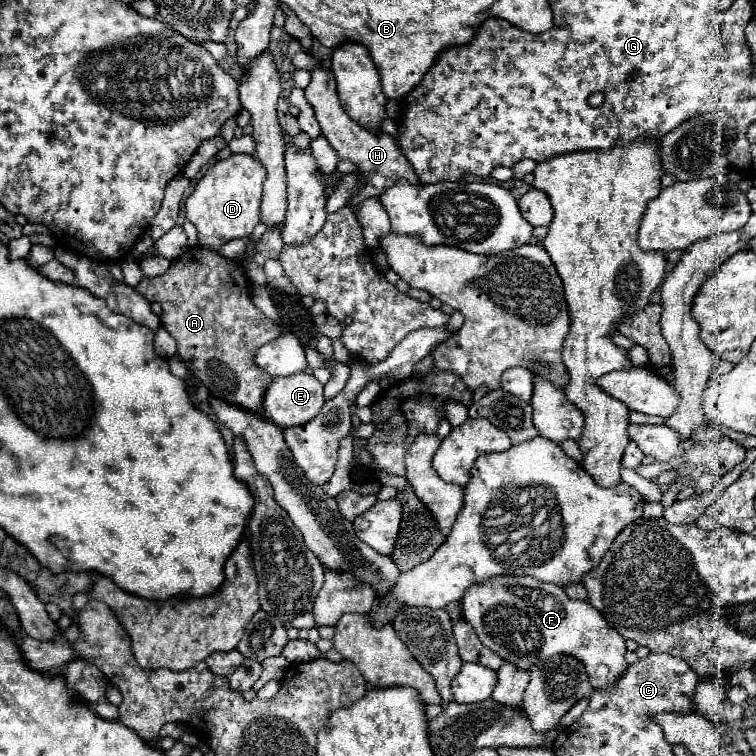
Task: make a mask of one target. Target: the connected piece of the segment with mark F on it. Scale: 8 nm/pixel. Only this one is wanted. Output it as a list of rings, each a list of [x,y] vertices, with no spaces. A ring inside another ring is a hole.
[[[497,575],[471,585],[461,605],[465,621],[473,625],[479,641],[519,669],[527,671],[537,661],[563,653],[585,665],[593,689],[613,689],[629,665],[625,661],[625,639],[601,617],[601,613],[597,613],[597,609],[587,601],[569,599],[559,585],[541,583],[533,577],[509,579]]]

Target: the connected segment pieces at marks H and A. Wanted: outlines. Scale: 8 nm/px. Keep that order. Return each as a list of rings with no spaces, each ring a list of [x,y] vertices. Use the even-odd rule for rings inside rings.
[[[317,65],[311,71],[311,83],[307,85],[305,91],[305,99],[309,101],[309,105],[315,111],[315,119],[321,125],[321,131],[325,133],[329,145],[337,151],[339,159],[349,159],[353,161],[359,169],[361,175],[365,177],[365,187],[361,189],[361,199],[369,199],[369,197],[379,197],[387,187],[391,187],[397,179],[407,179],[409,183],[417,183],[417,175],[411,167],[411,163],[407,161],[407,157],[401,153],[397,141],[387,135],[387,133],[373,133],[369,129],[363,129],[361,125],[357,125],[343,109],[343,105],[339,103],[337,97],[337,89],[335,89],[335,75],[331,73],[331,69],[323,69],[321,65]]]
[[[191,247],[171,263],[167,273],[145,277],[137,293],[151,303],[161,303],[161,325],[177,341],[177,353],[187,369],[213,397],[251,413],[263,413],[261,403],[271,377],[253,365],[253,357],[261,345],[277,339],[281,329],[251,303],[247,279],[235,261]]]

